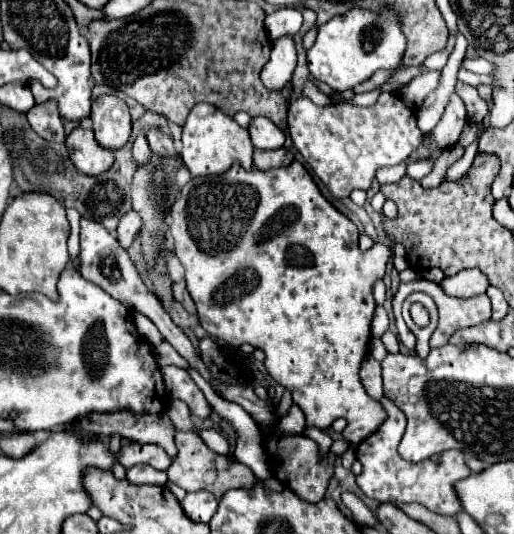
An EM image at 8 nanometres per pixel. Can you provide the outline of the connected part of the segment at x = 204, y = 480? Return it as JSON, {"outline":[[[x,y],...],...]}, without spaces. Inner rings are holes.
{"outline":[[[176,431],[174,435],[176,447],[178,447],[178,455],[172,461],[172,465],[168,467],[166,475],[172,483],[176,483],[178,487],[186,489],[186,491],[210,491],[214,493],[218,499],[234,487],[252,487],[256,483],[256,477],[252,475],[252,471],[248,471],[248,467],[244,467],[242,463],[234,463],[224,455],[214,453],[196,433],[186,433],[186,431]]]}

